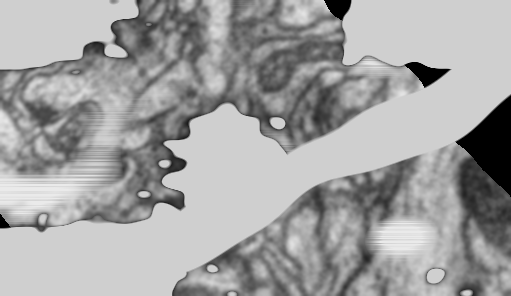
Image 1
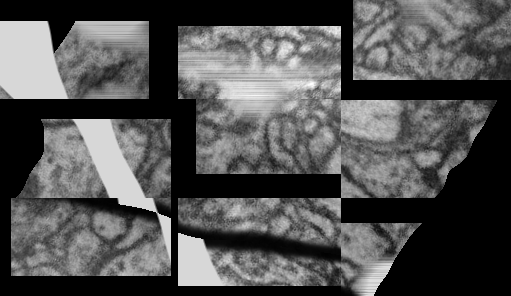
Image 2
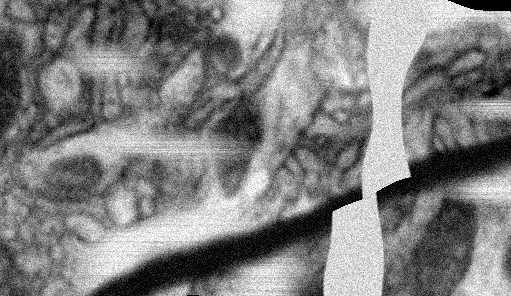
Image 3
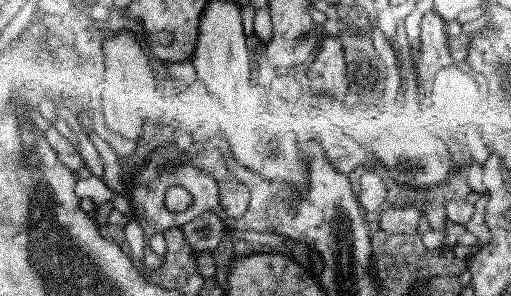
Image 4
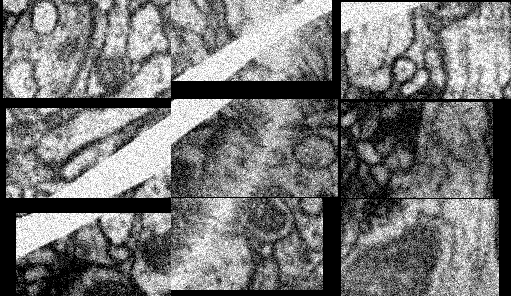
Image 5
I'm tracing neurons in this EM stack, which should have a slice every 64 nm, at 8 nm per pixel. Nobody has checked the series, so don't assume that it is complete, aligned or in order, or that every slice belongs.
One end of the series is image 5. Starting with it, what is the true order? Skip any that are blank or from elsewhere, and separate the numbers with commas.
5, 2, 4, 3, 1

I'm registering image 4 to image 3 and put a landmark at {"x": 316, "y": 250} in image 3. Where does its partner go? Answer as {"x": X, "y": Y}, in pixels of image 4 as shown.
{"x": 129, "y": 275}

